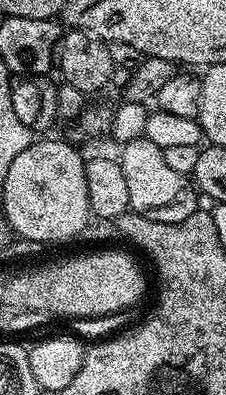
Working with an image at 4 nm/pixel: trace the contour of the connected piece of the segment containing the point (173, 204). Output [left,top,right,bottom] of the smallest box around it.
[118,139,198,223]

